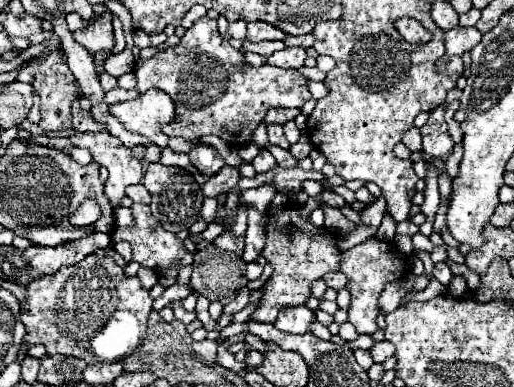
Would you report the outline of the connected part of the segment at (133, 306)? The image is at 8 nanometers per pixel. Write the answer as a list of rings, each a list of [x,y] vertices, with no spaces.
[[[91,254],[81,264],[63,266],[57,274],[41,276],[27,284],[27,298],[21,304],[21,322],[27,334],[19,358],[27,358],[31,346],[45,344],[49,356],[63,354],[85,362],[119,362],[143,344],[151,310],[153,298],[137,276],[127,276],[111,258]]]

